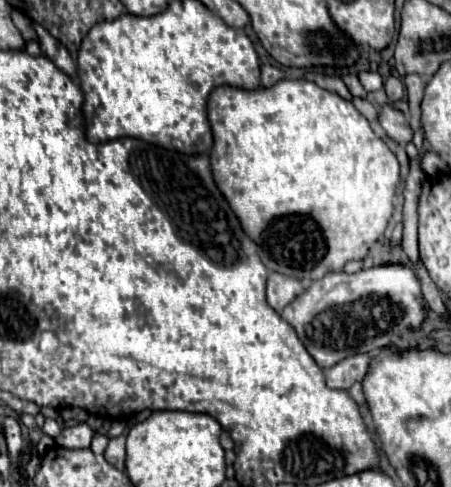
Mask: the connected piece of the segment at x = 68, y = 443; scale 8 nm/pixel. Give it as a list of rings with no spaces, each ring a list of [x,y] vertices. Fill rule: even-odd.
[[[78,423],[74,427],[64,429],[56,437],[56,443],[66,449],[84,449],[84,447],[90,447],[92,437],[94,437],[94,431],[88,427],[88,423]]]

